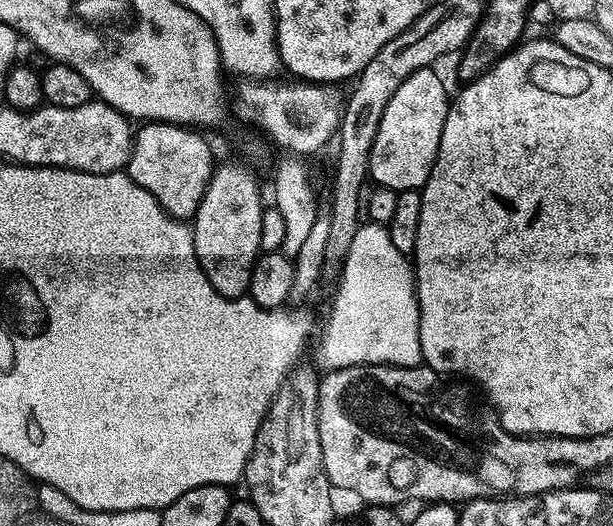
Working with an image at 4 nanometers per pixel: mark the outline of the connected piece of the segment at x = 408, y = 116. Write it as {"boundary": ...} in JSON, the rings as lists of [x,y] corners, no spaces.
{"boundary":[[[425,67],[408,77],[380,117],[380,129],[370,150],[369,178],[379,187],[393,191],[416,191],[427,181],[440,149],[440,133],[450,112],[451,96],[446,96],[446,87],[437,75],[437,70]]]}

